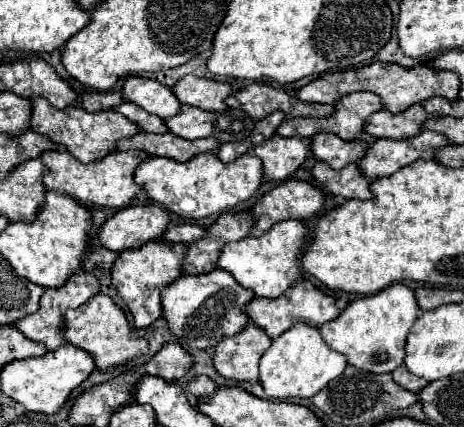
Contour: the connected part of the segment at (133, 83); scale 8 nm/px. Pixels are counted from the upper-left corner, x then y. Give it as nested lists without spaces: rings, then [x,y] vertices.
[[[127,77],[121,95],[125,101],[135,103],[147,113],[153,113],[161,119],[171,117],[181,107],[181,103],[177,101],[177,97],[169,87],[143,77]]]

